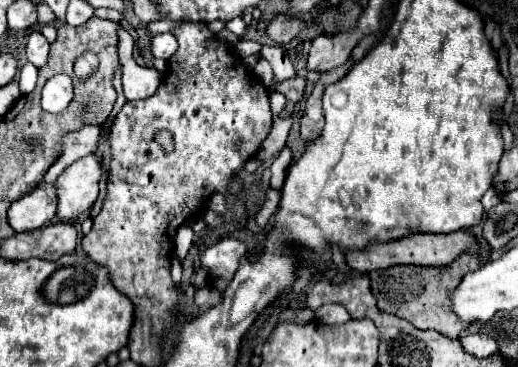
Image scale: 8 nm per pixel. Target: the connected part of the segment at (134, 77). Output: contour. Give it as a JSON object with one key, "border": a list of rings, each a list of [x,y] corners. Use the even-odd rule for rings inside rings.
{"border":[[[124,30],[120,32],[120,64],[122,64],[122,86],[128,100],[140,100],[150,98],[160,82],[164,72],[158,72],[156,68],[142,68],[132,60],[132,48],[134,38]]]}

